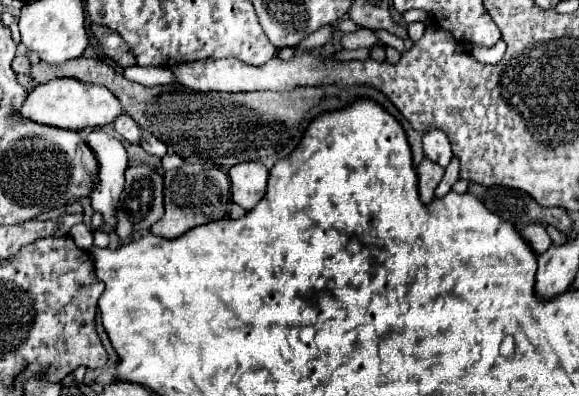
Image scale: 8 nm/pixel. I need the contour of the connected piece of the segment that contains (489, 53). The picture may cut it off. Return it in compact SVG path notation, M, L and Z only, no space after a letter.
M499 40L495 44L495 48L483 48L483 46L473 44L470 50L473 54L473 58L477 58L479 62L485 62L485 64L497 64L503 54L505 54L505 42Z

